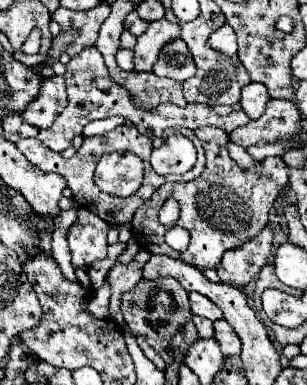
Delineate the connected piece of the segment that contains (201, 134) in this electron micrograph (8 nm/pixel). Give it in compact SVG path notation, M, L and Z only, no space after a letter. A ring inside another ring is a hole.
M216 127L194 129L206 151L206 167L202 175L188 183L166 183L156 189L156 193L134 213L132 229L142 249L150 253L166 253L170 257L182 259L198 269L218 269L222 255L228 249L242 247L246 241L256 237L268 225L268 213L278 197L278 193L288 185L288 173L282 157L266 157L256 165L256 169L240 169L226 153L228 135ZM174 195L180 203L178 225L190 233L190 245L184 253L174 251L164 243L166 227L158 223L158 209L162 203Z

